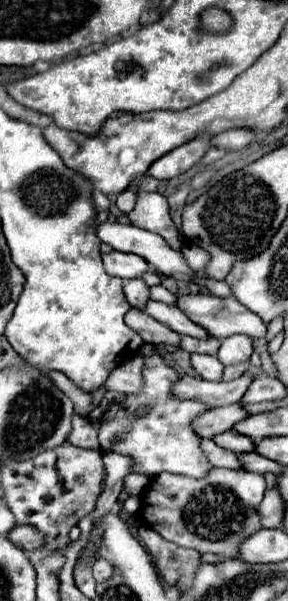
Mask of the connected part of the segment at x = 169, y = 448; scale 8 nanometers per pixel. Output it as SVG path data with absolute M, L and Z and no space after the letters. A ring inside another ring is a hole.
M144 344L140 350L144 356L144 390L136 396L126 396L126 400L120 404L120 412L112 424L98 424L86 416L72 416L72 434L68 438L70 444L90 450L100 450L100 444L108 444L116 432L124 432L124 440L116 444L116 448L108 448L108 452L128 454L134 458L134 472L138 474L160 474L160 472L172 472L172 474L184 474L192 478L204 478L214 466L208 462L200 448L200 436L194 432L194 420L210 410L208 404L192 402L192 400L176 400L172 396L172 384L178 380L178 372L168 366L162 356L154 350L152 344ZM140 404L150 404L150 412L146 416L136 418L134 412Z

